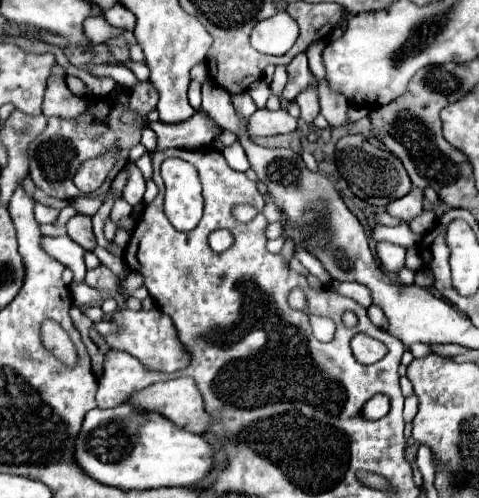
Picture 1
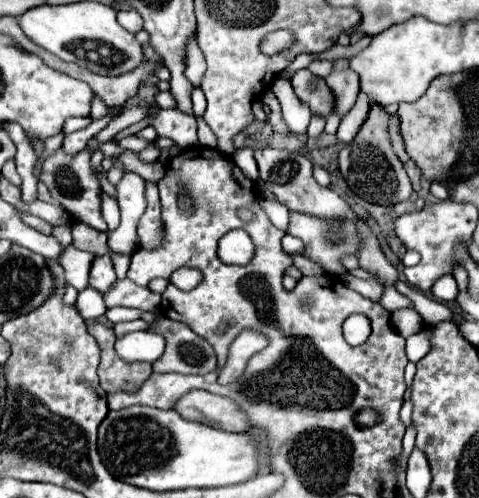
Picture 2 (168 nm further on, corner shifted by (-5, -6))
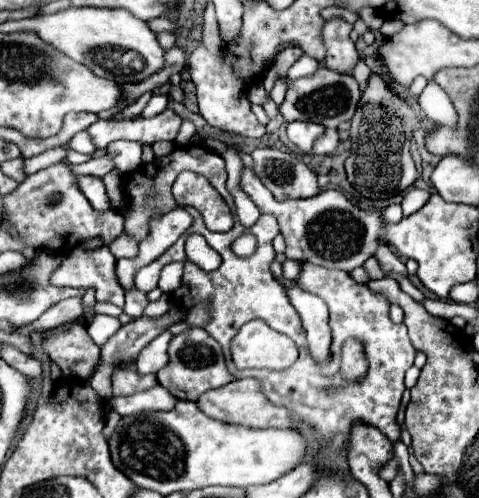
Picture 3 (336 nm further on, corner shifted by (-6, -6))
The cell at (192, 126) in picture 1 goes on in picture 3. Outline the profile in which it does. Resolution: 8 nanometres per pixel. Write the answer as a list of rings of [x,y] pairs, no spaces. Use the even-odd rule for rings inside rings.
[[[118,140],[108,144],[108,154],[114,158],[114,164],[120,172],[132,174],[140,166],[142,144],[130,142],[130,140]]]

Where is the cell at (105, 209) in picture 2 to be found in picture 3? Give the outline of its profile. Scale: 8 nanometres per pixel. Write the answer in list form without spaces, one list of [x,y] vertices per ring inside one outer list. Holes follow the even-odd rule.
[[[78,176],[78,184],[80,184],[80,190],[84,192],[84,196],[90,200],[94,210],[98,210],[98,212],[112,210],[112,204],[106,196],[104,182],[100,178],[96,178],[96,176]]]

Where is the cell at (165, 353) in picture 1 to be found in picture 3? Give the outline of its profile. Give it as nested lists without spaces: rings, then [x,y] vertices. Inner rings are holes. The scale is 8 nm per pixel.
[[[188,328],[186,332],[174,336],[168,346],[168,356],[170,362],[162,370],[158,370],[156,376],[158,382],[180,400],[196,400],[206,390],[220,388],[234,380],[226,370],[220,344],[212,340],[202,328]]]

